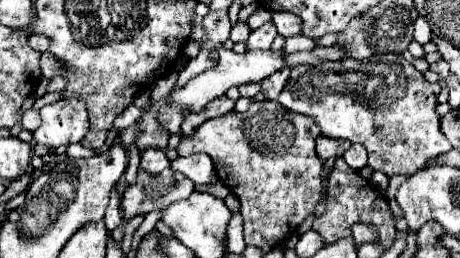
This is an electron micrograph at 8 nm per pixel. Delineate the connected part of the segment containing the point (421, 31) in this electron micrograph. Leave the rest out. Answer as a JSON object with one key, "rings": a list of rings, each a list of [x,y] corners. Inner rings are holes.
{"rings":[[[418,17],[416,19],[416,27],[414,27],[414,39],[420,43],[420,45],[424,45],[424,43],[428,43],[430,41],[430,35],[432,35],[432,31],[430,31],[430,25],[428,25],[428,21],[426,21],[426,17]]]}

